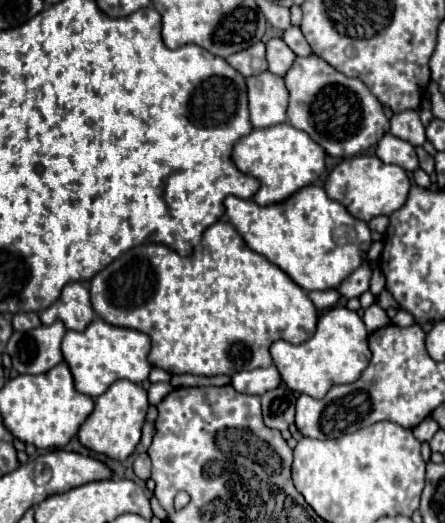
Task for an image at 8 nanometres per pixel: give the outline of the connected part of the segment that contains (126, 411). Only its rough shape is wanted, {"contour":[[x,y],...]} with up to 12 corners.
{"contour":[[120,379],[96,399],[78,439],[124,461],[142,439],[148,393]]}

